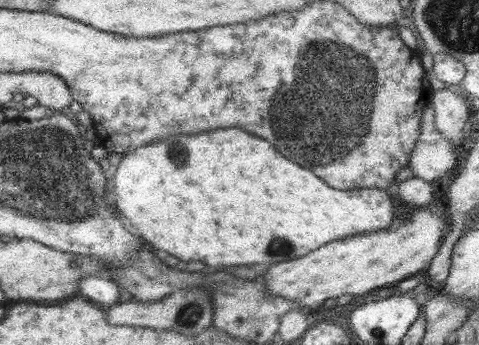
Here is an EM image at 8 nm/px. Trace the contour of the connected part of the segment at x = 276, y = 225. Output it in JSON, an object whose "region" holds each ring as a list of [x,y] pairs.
{"region":[[[240,128],[214,130],[214,132],[196,134],[196,136],[172,136],[162,142],[153,142],[150,146],[144,146],[140,150],[124,153],[116,171],[111,174],[111,184],[115,208],[131,229],[137,232],[155,251],[166,252],[167,255],[184,263],[200,260],[200,262],[208,264],[210,268],[214,268],[214,266],[228,268],[228,266],[244,266],[244,264],[278,264],[278,262],[300,258],[300,256],[340,238],[366,234],[375,230],[388,230],[394,222],[394,202],[391,202],[390,191],[375,188],[334,190],[326,182],[322,182],[314,172],[310,172],[310,170],[294,164],[292,160],[284,158],[282,154],[278,154],[270,142],[266,142],[258,136],[252,136]]]}

